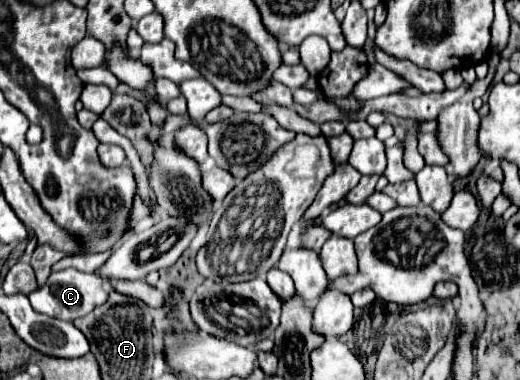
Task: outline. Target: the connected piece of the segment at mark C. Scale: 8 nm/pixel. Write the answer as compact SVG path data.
M63 269L63 271L55 271L49 275L45 287L37 289L35 293L27 295L33 309L45 315L53 315L65 321L73 321L77 317L83 317L87 313L91 313L95 307L99 307L101 303L105 303L107 299L107 291L103 289L103 279L91 273L81 273L77 269Z

